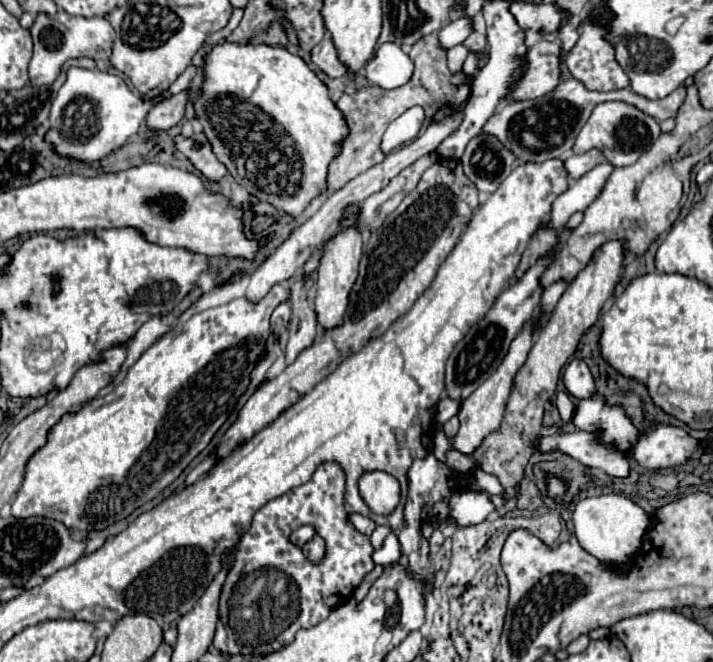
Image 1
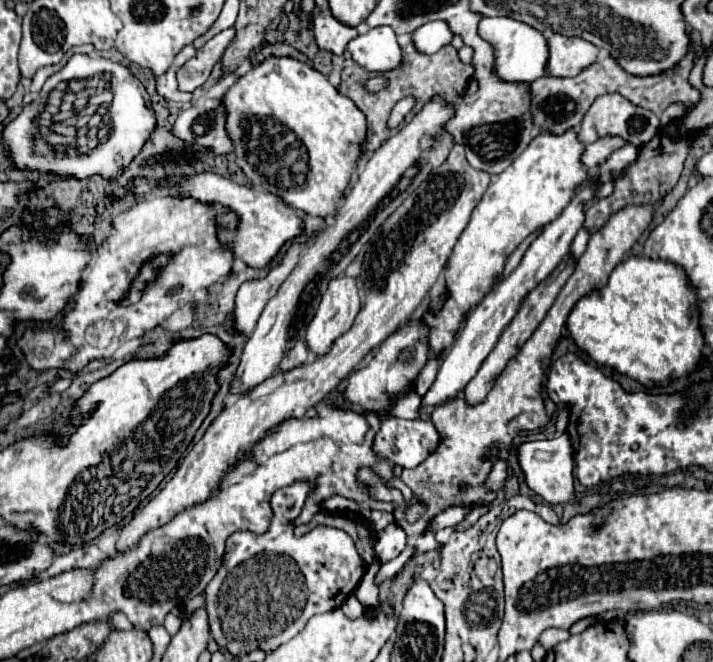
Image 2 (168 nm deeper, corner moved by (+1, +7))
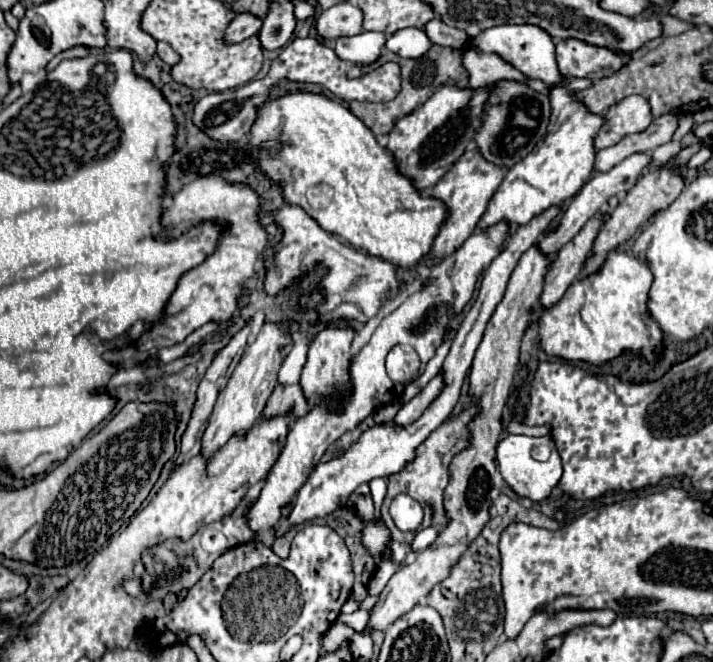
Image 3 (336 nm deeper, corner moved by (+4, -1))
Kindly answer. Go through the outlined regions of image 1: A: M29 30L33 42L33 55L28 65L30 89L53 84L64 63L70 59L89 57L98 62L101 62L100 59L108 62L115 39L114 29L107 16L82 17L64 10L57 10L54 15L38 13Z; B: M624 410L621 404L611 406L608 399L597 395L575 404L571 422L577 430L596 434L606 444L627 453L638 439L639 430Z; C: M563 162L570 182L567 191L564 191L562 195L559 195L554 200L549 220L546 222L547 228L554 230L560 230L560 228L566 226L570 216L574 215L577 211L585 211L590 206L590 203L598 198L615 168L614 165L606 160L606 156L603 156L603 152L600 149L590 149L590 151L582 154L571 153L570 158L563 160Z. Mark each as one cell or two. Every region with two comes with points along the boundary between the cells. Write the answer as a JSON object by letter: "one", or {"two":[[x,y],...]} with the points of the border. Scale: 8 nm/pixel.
{"A":"one","B":"one","C":{"two":[[606,161],[597,164],[578,178],[570,180]]}}

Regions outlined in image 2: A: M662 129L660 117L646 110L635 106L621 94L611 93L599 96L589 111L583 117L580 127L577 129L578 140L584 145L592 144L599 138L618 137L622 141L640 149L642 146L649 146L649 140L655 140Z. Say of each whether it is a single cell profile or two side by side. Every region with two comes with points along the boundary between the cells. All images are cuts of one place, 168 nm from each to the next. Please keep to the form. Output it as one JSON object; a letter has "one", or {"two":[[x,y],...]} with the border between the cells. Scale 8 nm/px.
{"A":"one"}

